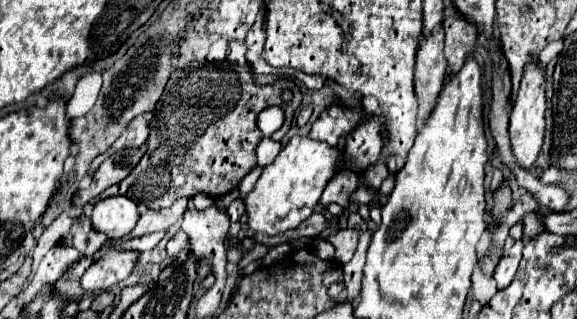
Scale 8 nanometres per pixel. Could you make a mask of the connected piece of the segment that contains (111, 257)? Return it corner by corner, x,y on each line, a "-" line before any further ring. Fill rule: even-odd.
109,251
105,255
101,255
83,275
81,285
85,289
85,293
93,295
97,291
107,291
111,289
115,283
123,281
125,277
131,275
135,263
139,261
139,253
137,251

